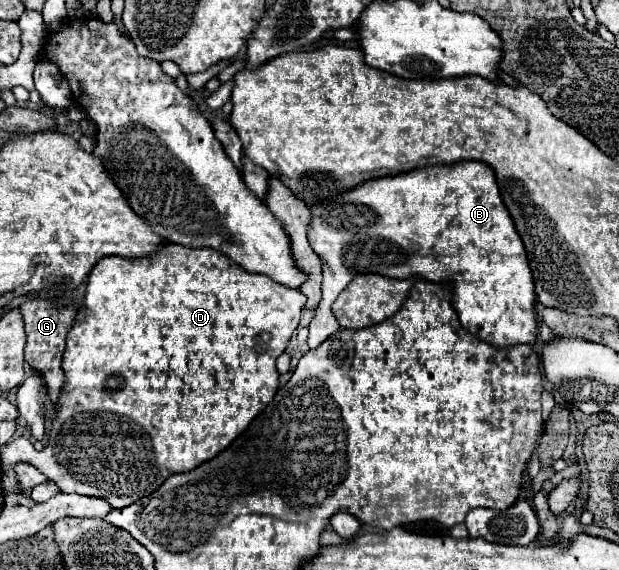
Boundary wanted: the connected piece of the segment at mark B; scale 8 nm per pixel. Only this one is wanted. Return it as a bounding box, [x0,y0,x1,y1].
[308,161,538,349]

